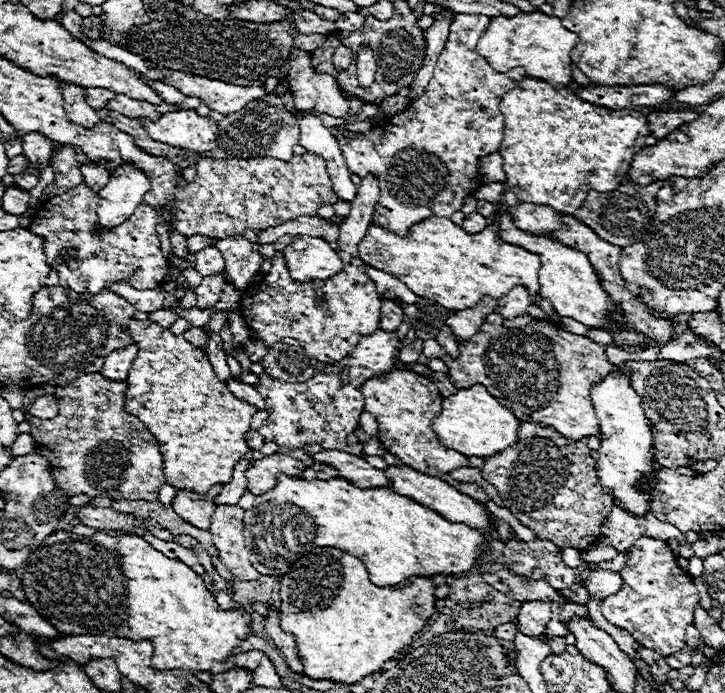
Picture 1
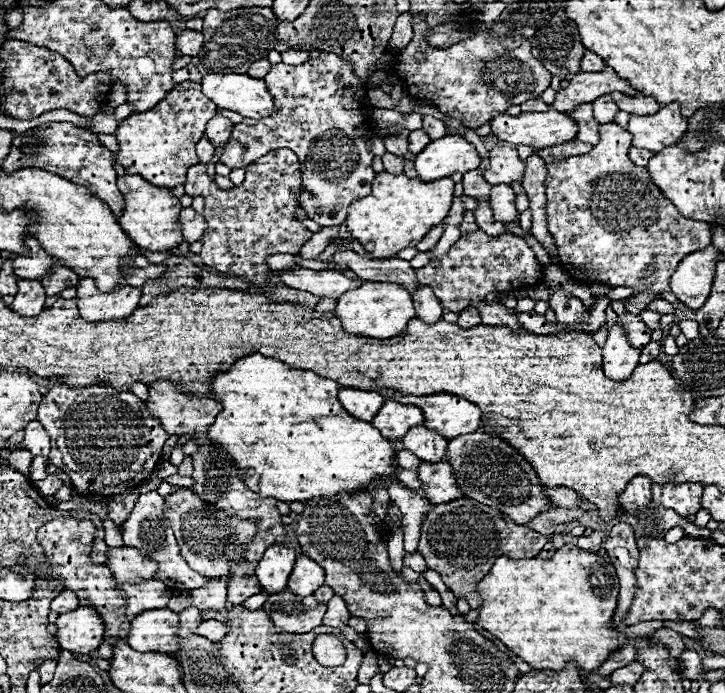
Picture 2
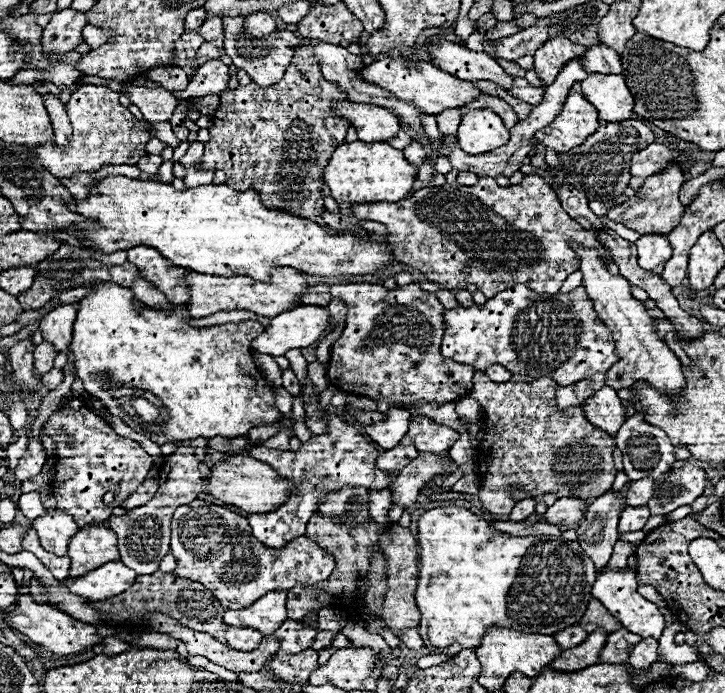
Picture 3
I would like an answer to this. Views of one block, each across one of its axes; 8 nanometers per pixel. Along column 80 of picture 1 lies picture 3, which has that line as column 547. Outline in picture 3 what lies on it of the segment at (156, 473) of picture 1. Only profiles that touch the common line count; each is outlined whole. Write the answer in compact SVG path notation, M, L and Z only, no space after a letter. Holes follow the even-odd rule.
M476 370L472 378L470 396L482 404L484 416L485 438L480 444L482 452L476 452L478 458L478 478L480 478L480 502L492 514L510 514L514 508L514 496L510 496L512 488L528 492L530 496L556 494L558 498L580 498L586 502L594 502L604 494L604 490L612 488L616 478L616 466L612 460L612 452L616 450L616 442L604 430L592 426L580 406L576 410L558 412L556 406L556 382L552 378L528 378L522 374L514 374L508 382L498 384L492 382L484 372Z

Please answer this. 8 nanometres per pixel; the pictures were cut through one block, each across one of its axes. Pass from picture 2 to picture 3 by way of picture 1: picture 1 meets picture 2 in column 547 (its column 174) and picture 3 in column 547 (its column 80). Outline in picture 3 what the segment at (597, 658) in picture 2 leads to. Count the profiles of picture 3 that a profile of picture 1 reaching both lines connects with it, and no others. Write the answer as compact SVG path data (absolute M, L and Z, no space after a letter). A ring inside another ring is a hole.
M446 506L446 508L432 508L420 516L418 544L420 544L420 574L418 574L416 604L424 618L422 632L426 632L424 638L428 640L430 648L434 648L436 652L442 652L442 654L458 654L464 648L476 648L480 644L482 636L486 634L486 630L490 630L492 626L508 626L514 630L528 630L528 632L536 632L536 634L556 634L564 628L576 626L582 620L582 616L588 608L588 602L592 600L592 584L596 580L596 568L594 568L592 560L584 554L584 550L580 548L578 542L564 540L562 536L510 536L510 534L494 530L484 518L472 514L466 508Z

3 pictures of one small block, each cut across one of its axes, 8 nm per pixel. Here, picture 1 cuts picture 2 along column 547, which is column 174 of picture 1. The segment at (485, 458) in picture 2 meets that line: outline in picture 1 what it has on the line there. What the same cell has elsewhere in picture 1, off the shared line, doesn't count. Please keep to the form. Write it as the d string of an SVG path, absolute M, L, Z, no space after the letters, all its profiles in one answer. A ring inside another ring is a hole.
M214 486L206 496L190 490L178 490L172 500L172 508L182 520L190 522L200 530L208 530L214 510L214 496L220 492L220 488L222 486Z

